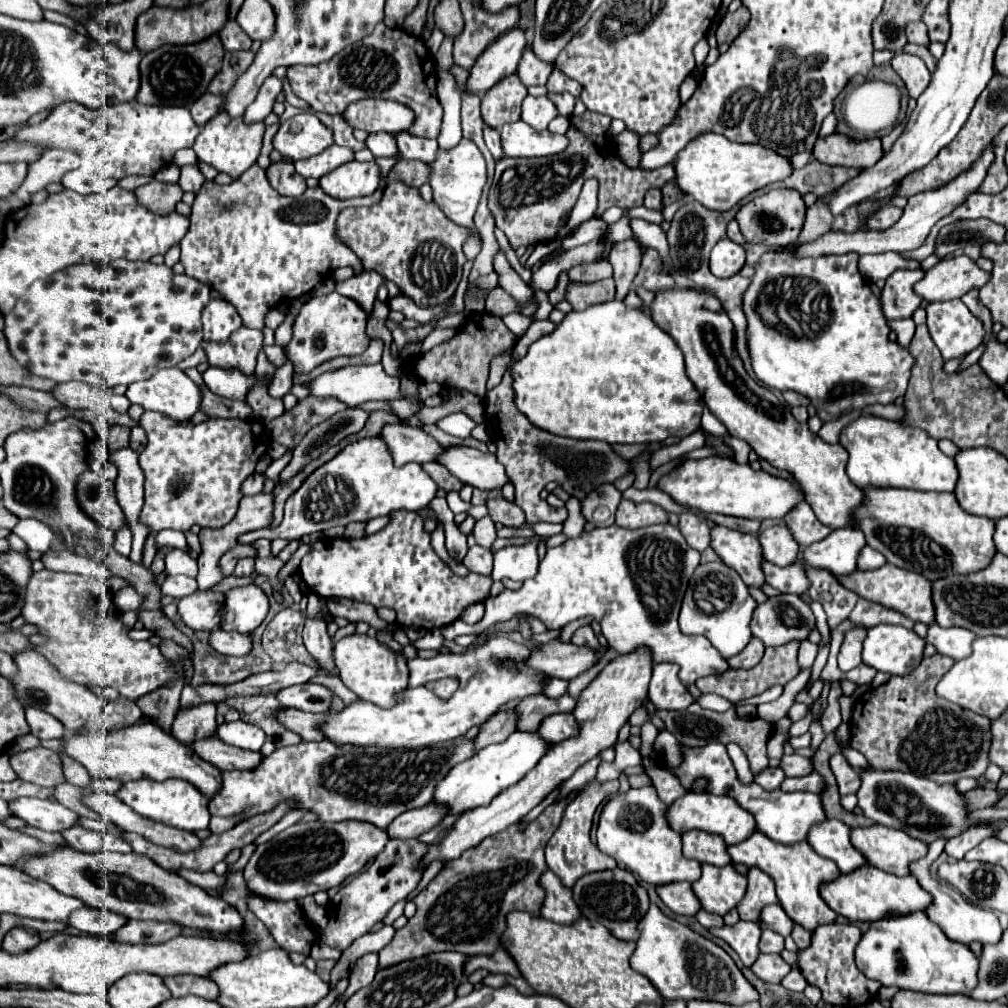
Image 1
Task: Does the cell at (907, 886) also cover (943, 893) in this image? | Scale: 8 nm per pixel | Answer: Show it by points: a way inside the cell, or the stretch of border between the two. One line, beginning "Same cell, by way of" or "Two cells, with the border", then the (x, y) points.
Two cells, with the border (912, 875), (933, 896), (933, 904), (926, 911)

